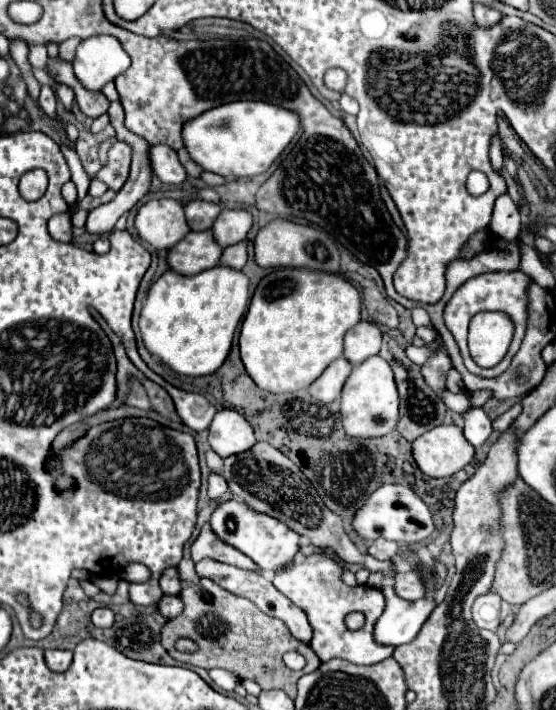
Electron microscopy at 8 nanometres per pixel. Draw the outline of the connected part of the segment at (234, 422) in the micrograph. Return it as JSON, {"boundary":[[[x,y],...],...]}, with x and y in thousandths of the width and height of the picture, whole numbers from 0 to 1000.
{"boundary":[[[394,577],[376,600],[376,625],[397,642],[419,642],[459,625],[455,603],[423,577]]]}

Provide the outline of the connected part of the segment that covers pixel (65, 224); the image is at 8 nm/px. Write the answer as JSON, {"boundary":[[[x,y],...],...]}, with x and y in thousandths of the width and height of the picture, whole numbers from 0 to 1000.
{"boundary":[[[117,299],[117,301],[106,301],[95,310],[88,310],[88,327],[99,338],[128,341],[128,335],[131,335],[131,330],[128,330],[128,301]]]}

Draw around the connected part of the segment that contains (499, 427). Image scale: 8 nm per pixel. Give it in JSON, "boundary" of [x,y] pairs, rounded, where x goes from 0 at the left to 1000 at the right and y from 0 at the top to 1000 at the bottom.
{"boundary":[[[930,566],[923,575],[915,575],[908,583],[901,583],[890,594],[887,594],[887,606],[894,606],[894,608],[908,608],[923,594],[926,594],[926,589],[937,583],[937,569]]]}

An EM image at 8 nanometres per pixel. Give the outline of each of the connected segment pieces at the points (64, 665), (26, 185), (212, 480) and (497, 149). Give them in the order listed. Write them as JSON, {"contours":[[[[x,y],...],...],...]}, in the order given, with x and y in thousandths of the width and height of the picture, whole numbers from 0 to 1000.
{"contours":[[[[81,915],[81,932],[95,946],[117,946],[128,935],[124,915]]],[[[63,238],[47,242],[34,255],[38,276],[49,283],[63,283],[77,276],[85,266],[86,249],[79,239]]],[[[379,668],[379,670],[376,670],[376,701],[379,701],[379,704],[394,704],[405,693],[408,693],[408,679],[405,679],[405,673],[394,670],[394,668]]],[[[897,192],[887,194],[879,220],[883,220],[883,231],[887,231],[887,237],[890,237],[894,242],[901,242],[901,237],[905,237],[905,217],[901,217],[901,200],[897,200]]]]}

